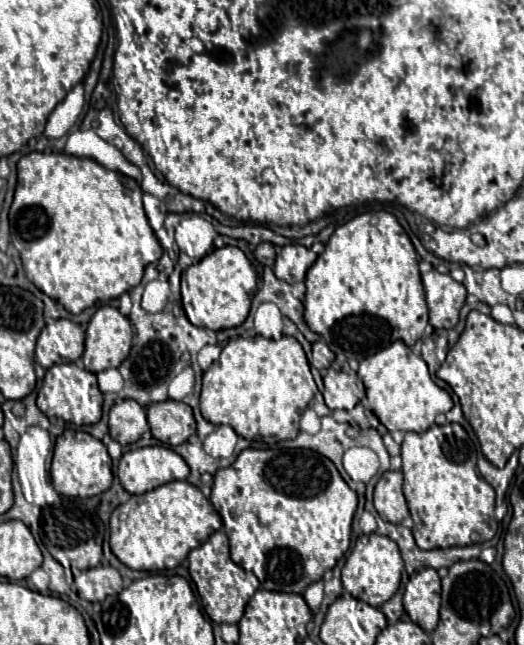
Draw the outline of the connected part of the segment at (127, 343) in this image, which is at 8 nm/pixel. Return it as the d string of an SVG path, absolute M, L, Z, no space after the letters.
M102 305L90 319L86 331L86 349L82 355L84 367L92 373L100 373L110 367L118 367L130 353L132 325L112 305Z

